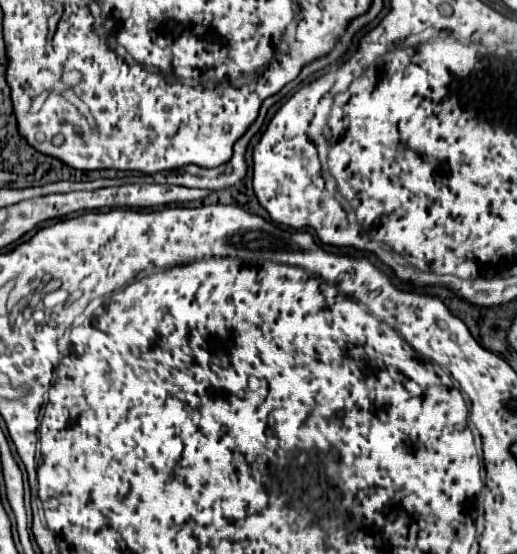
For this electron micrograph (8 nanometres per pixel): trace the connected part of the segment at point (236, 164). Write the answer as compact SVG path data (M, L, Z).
M261 108L259 118L251 124L251 128L235 142L233 156L227 164L221 164L219 168L195 168L193 164L187 168L177 168L177 170L167 170L167 172L157 172L151 178L153 184L175 184L175 186L185 186L185 188L201 188L201 190L221 190L237 184L239 180L245 178L247 164L245 164L245 150L249 140L255 136L255 132L261 128L265 118L265 108Z

